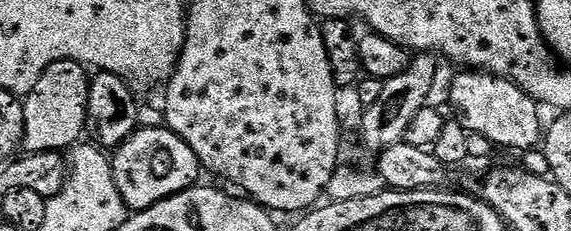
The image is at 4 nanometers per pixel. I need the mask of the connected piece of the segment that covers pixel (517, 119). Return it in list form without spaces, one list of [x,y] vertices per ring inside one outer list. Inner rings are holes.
[[[464,69],[452,83],[448,95],[452,98],[452,107],[456,110],[455,118],[466,130],[482,134],[497,148],[509,147],[512,151],[528,151],[542,139],[540,111],[536,100],[509,79],[492,75],[488,71]]]

